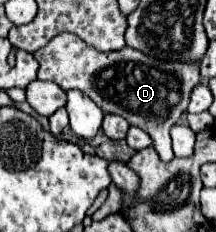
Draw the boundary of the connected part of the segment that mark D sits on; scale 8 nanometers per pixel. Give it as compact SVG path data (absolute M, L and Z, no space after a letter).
M70 32L52 38L44 48L34 52L34 58L40 64L40 80L54 80L62 90L78 88L106 114L118 114L132 126L142 128L152 138L152 148L162 162L174 158L170 148L170 128L178 122L180 114L186 112L190 92L200 82L196 64L162 62L128 46L116 52L98 52Z

